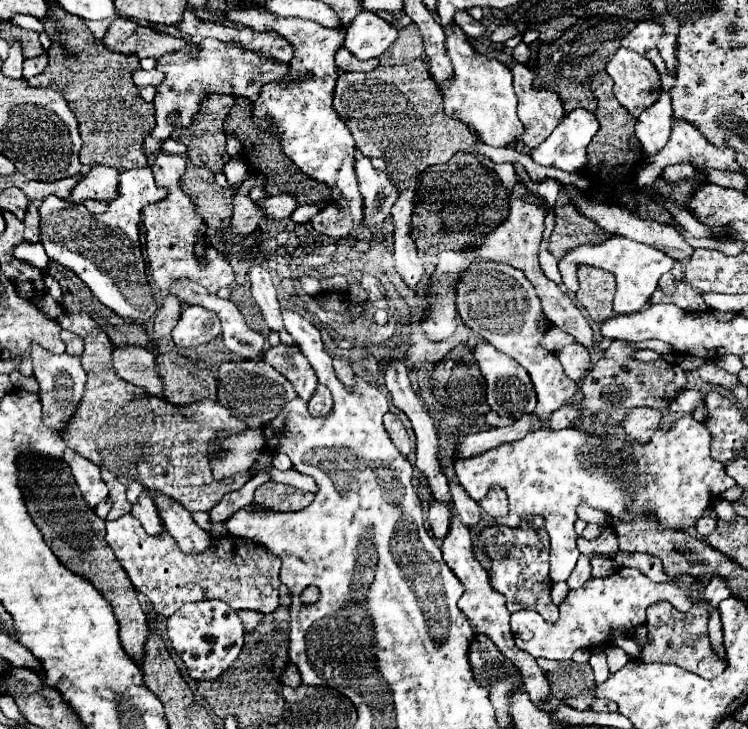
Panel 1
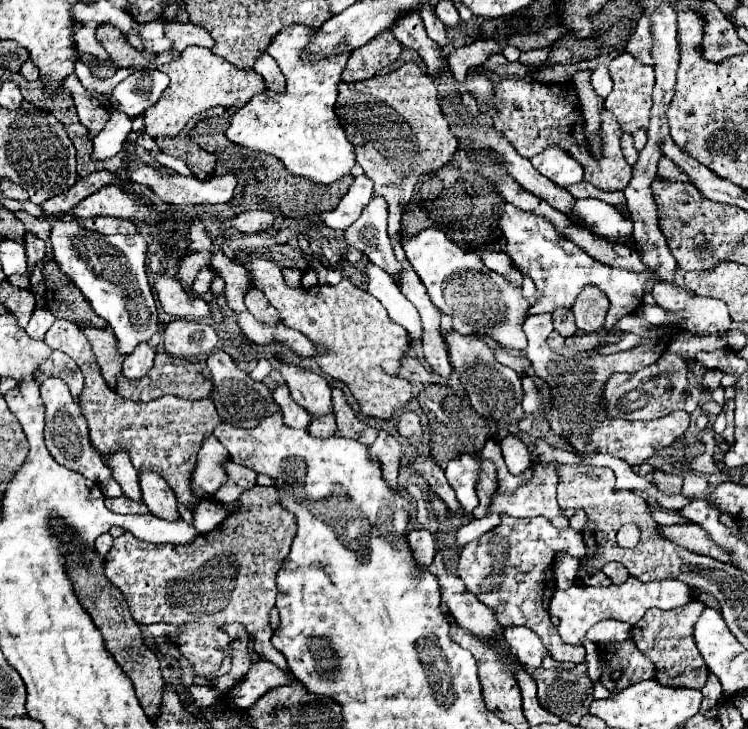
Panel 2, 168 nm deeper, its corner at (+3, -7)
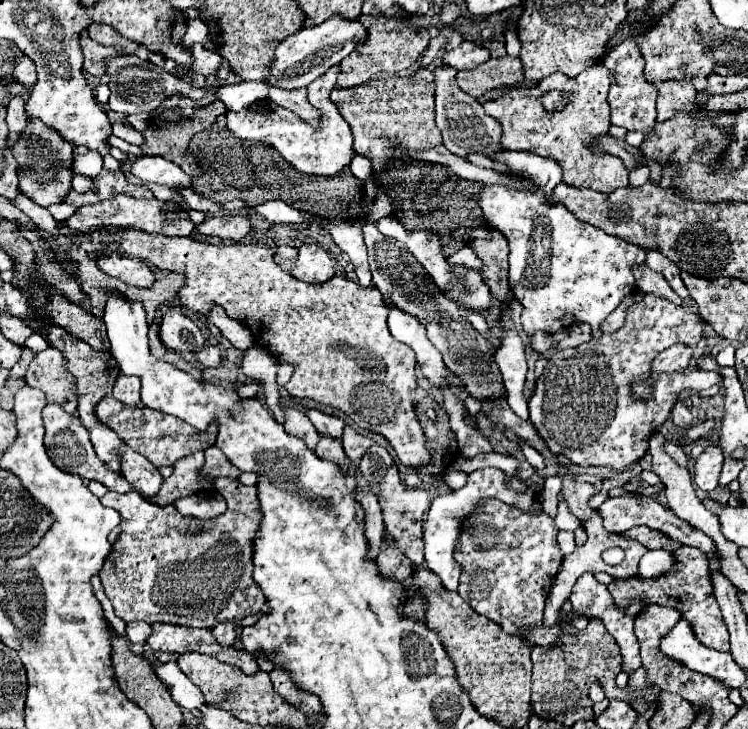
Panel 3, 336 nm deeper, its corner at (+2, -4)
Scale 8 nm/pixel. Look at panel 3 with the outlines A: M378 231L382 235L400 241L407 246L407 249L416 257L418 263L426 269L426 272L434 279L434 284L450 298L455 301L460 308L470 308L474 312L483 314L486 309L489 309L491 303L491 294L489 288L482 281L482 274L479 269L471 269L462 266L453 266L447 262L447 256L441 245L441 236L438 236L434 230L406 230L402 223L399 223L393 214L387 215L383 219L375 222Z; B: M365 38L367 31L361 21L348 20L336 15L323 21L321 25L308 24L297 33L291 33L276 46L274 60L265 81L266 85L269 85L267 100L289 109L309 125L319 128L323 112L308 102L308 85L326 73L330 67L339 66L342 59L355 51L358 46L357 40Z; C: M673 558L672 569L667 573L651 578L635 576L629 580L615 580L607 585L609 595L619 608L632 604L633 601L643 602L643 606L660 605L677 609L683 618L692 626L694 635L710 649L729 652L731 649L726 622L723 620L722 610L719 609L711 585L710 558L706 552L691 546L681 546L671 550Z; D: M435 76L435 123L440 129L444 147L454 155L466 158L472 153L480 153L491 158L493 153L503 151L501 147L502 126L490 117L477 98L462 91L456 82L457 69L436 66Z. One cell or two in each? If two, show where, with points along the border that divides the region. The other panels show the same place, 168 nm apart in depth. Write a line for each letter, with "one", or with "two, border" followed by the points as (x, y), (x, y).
A: one
B: two, border (269, 86), (278, 86), (286, 89), (306, 88)
C: one
D: one

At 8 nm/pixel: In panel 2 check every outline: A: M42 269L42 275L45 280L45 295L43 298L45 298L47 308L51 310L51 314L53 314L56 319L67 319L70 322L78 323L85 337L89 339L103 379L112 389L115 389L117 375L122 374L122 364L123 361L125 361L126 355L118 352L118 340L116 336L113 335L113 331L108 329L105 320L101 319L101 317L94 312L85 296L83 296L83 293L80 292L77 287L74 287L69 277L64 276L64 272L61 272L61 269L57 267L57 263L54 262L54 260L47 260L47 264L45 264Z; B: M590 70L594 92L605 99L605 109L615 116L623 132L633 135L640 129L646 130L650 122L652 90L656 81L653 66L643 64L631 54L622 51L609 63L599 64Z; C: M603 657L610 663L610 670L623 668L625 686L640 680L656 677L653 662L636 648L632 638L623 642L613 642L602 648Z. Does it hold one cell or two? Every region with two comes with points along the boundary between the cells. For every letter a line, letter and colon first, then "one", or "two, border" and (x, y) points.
A: two, border (78, 324), (88, 324), (99, 329), (107, 329)
B: two, border (607, 64), (611, 91), (606, 96), (606, 99)
C: one

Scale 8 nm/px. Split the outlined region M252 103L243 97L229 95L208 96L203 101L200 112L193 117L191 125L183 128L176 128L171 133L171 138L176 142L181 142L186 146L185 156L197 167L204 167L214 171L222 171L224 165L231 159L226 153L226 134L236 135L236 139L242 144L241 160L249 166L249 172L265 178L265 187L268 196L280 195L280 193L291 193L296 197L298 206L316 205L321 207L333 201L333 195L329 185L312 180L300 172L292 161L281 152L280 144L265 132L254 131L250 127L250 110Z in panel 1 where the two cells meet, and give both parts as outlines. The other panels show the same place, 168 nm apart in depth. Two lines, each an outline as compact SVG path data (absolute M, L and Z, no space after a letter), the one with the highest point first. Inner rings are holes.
M213 95L208 96L207 100L203 101L200 112L193 117L191 125L183 128L176 128L175 132L171 133L171 138L176 142L181 142L186 146L185 156L188 157L191 163L197 167L204 167L214 171L222 171L224 165L231 159L231 156L226 153L226 132L223 130L224 121L233 107L235 97L229 95Z
M236 97L233 102L233 107L224 121L223 130L227 134L236 135L236 139L242 144L241 160L249 166L249 172L257 176L265 178L265 187L268 196L280 195L280 193L291 193L296 197L298 206L300 205L316 205L321 207L333 201L333 195L329 185L312 180L311 177L305 176L305 173L300 172L292 161L281 152L280 144L275 139L270 139L270 136L265 132L254 131L250 127L250 110L252 103L250 100L245 100L243 97Z

